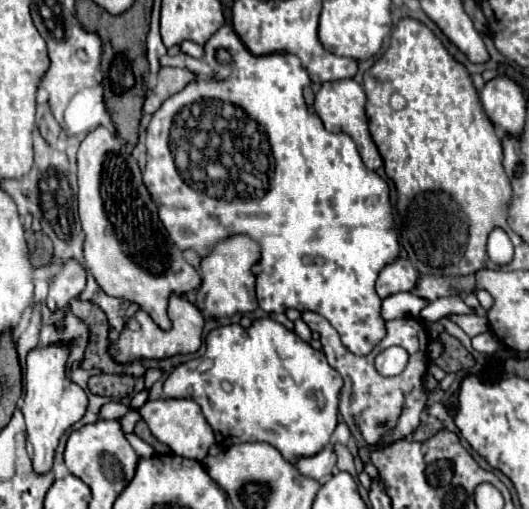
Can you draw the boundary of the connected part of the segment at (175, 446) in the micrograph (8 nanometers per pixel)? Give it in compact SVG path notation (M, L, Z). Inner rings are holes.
M165 397L157 401L147 401L139 409L139 413L147 421L151 433L179 457L203 461L209 447L215 443L215 435L201 413L201 407L191 399L167 399Z

